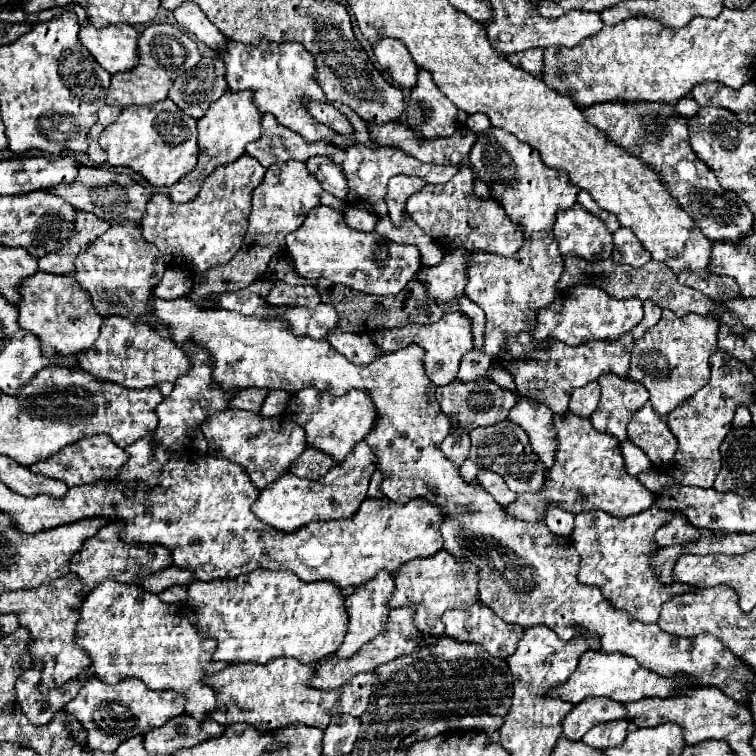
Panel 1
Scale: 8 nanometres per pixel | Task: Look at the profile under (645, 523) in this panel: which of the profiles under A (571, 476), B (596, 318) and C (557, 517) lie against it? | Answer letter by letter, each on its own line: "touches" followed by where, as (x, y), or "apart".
A: touches (615, 515)
B: apart
C: touches (573, 527)

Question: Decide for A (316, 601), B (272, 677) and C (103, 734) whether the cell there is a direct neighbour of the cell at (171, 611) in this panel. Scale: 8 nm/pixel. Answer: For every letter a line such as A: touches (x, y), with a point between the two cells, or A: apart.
A: touches (205, 636)
B: touches (214, 688)
C: touches (145, 682)

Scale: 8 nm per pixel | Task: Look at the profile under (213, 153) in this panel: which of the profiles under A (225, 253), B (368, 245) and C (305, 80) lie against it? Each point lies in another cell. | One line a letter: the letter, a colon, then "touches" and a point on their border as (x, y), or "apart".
A: touches (202, 182)
B: apart
C: touches (253, 97)

